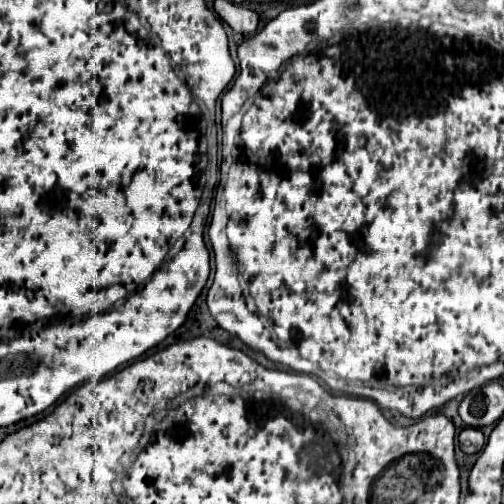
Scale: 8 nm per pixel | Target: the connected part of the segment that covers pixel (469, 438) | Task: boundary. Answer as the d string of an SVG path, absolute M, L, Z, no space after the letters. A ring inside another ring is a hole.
M465 427L465 429L459 433L459 445L461 445L461 449L463 449L467 455L471 455L471 453L477 453L477 451L483 449L485 437L483 437L483 433L481 433L479 429L475 429L475 427Z

